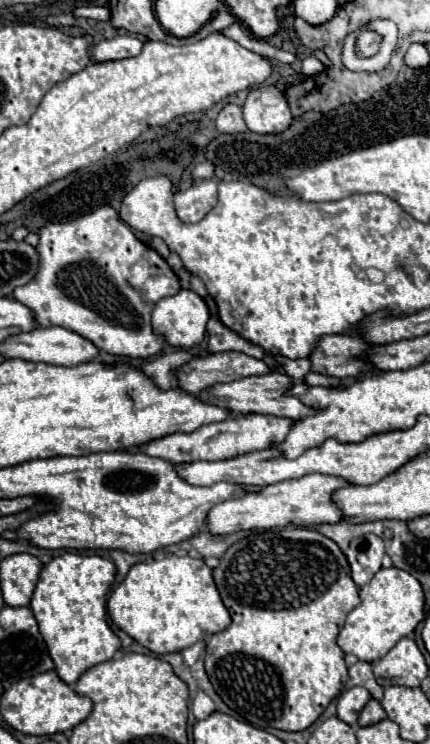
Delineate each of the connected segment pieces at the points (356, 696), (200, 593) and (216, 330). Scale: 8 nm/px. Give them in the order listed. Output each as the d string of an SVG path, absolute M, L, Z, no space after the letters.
M362 686L348 688L338 696L338 718L350 726L356 726L358 714L362 712L368 700L370 700L370 692L366 692L366 688Z
M172 554L162 560L134 564L112 592L108 612L114 624L154 654L184 650L222 632L230 624L230 614L214 584L212 568L208 568L202 558L190 558L188 554Z
M210 316L210 320L208 320L208 336L210 336L208 352L212 352L212 354L226 352L226 350L238 350L238 352L244 352L254 358L264 358L262 348L246 342L244 338L240 338L232 330L228 330L216 316Z

